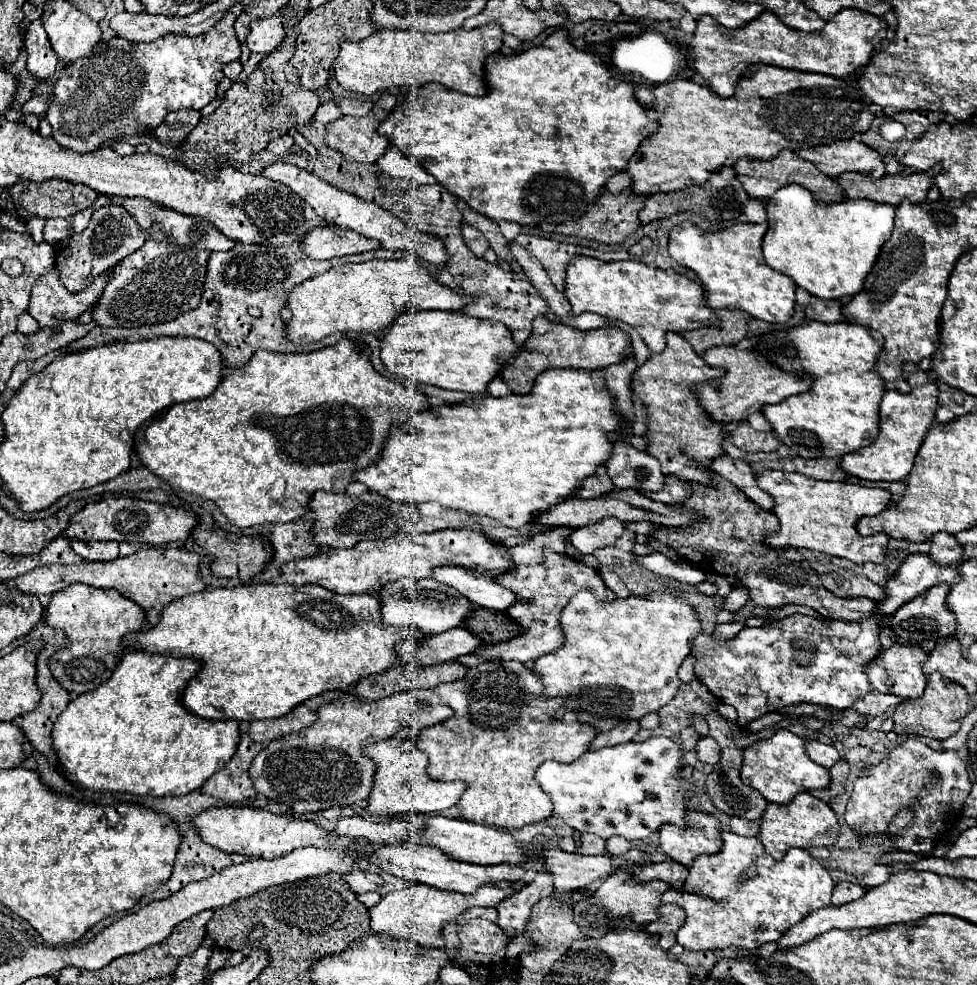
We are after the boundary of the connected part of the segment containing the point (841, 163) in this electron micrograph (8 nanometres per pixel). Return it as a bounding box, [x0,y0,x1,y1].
[798,139,886,179]

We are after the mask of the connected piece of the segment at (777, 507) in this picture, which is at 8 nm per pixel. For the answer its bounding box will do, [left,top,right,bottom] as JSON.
[756,469,890,563]

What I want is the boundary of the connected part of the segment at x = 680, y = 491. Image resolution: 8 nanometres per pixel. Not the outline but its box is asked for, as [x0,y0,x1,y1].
[644,475,690,503]

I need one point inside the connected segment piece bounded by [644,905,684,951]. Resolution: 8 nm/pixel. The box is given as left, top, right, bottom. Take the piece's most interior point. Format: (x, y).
(670, 917)

